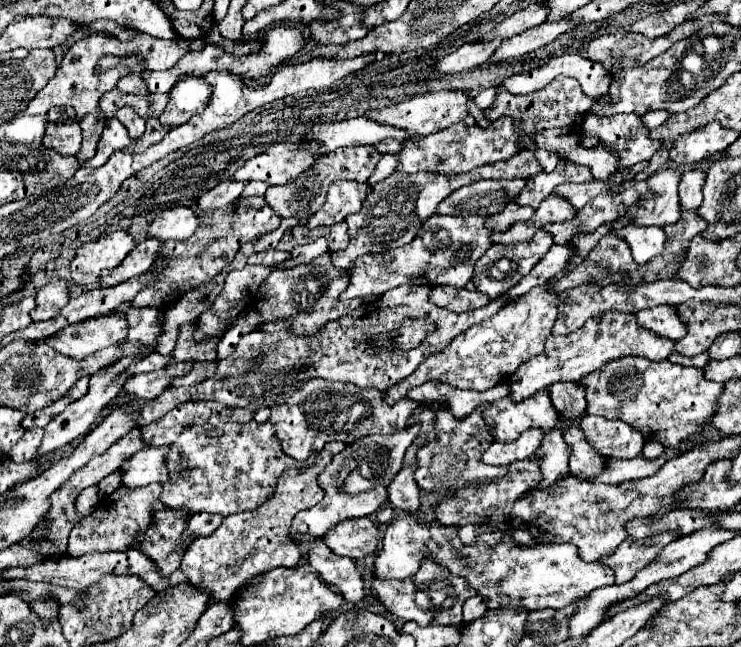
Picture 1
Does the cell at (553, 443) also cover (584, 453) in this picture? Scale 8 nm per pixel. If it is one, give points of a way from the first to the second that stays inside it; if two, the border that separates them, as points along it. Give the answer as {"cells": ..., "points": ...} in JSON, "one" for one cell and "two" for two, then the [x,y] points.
{"cells":"two","points":[[570,475],[569,446],[564,442],[564,437],[562,433],[563,429],[566,429],[567,427],[569,427],[569,425],[579,425]]}

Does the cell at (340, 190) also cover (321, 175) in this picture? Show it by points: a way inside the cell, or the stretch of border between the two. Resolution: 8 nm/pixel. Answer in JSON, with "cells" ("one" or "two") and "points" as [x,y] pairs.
{"cells":"two","points":[[305,225],[316,212],[322,209],[326,201],[328,188],[336,180],[348,179],[367,183]]}

